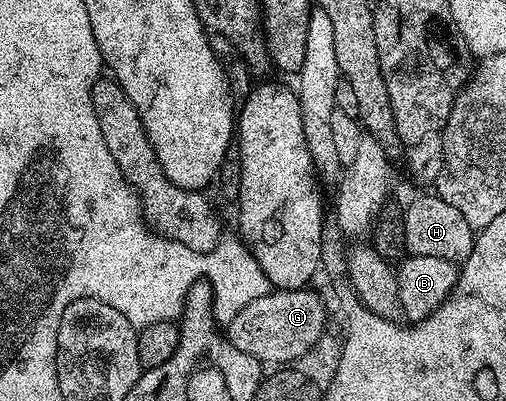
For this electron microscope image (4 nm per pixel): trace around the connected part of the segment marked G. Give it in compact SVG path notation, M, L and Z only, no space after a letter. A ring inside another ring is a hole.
M311 289L277 290L258 296L254 304L246 304L232 322L227 323L226 337L246 356L257 358L261 364L296 364L320 342L324 334L326 313L321 295L311 294Z

